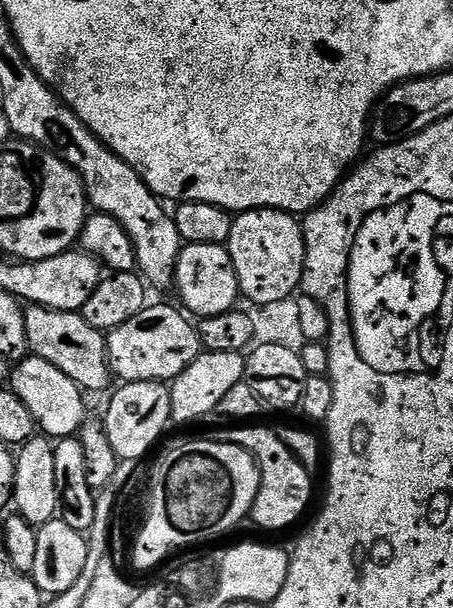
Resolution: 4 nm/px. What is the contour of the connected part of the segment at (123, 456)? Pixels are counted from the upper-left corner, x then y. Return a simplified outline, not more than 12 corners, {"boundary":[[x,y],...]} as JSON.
{"boundary":[[124,382],[102,416],[121,460],[140,459],[170,428],[172,390]]}

